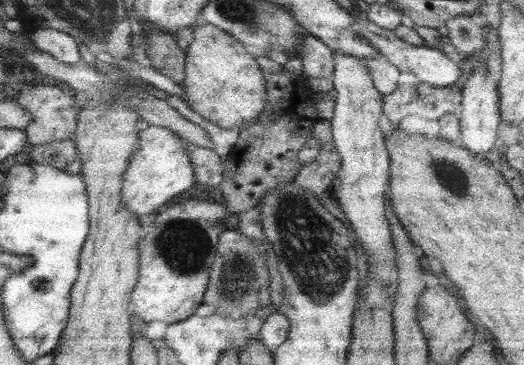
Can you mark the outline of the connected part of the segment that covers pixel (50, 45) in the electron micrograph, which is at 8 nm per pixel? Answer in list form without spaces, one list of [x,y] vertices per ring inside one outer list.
[[[48,26],[40,27],[30,36],[29,40],[38,50],[48,53],[65,65],[76,64],[81,60],[78,42],[66,32],[53,30]]]

